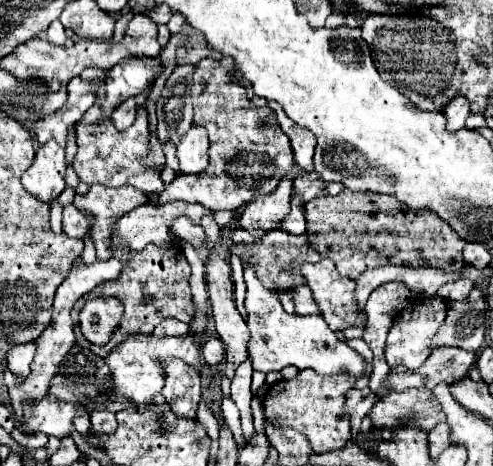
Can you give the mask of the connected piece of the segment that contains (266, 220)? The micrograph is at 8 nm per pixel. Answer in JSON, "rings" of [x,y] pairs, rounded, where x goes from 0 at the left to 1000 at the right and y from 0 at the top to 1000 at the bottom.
{"rings":[[[576,382],[568,399],[540,421],[507,433],[487,459],[487,489],[515,511],[531,511],[548,494],[568,494],[572,472],[588,459],[592,382]]]}

